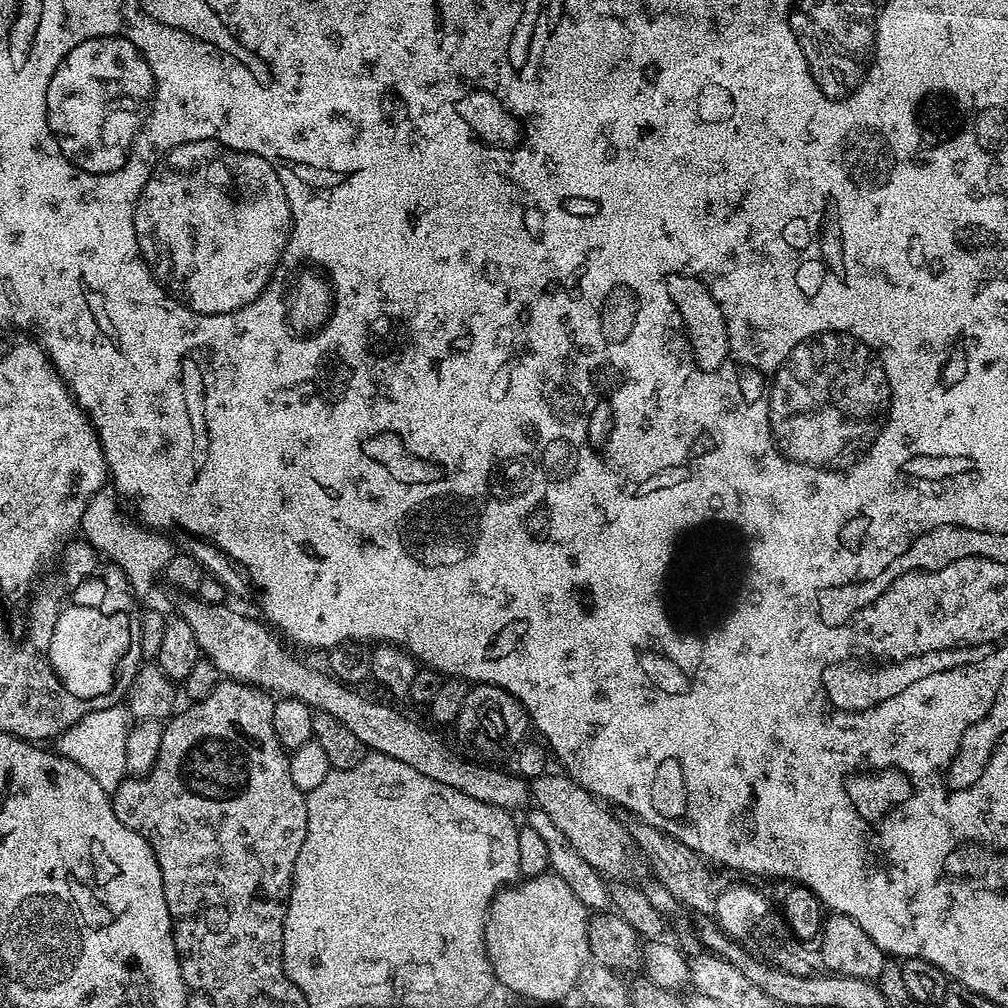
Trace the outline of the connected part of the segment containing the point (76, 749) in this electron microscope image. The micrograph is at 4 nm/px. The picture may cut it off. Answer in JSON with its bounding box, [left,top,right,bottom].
[54,702,130,794]

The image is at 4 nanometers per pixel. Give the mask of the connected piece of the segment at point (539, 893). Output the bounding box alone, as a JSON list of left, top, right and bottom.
[488,870,590,1000]

